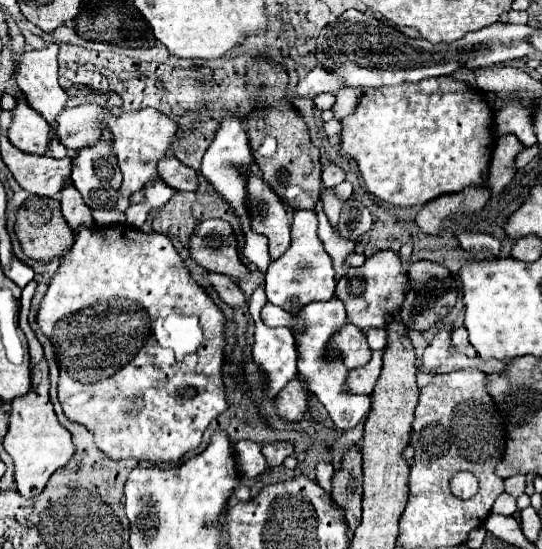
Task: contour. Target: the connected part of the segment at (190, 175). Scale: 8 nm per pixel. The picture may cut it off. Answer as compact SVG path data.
M174 156L162 160L158 164L158 174L160 178L174 190L186 190L186 192L196 192L198 190L198 172L190 166L184 166L180 160Z

